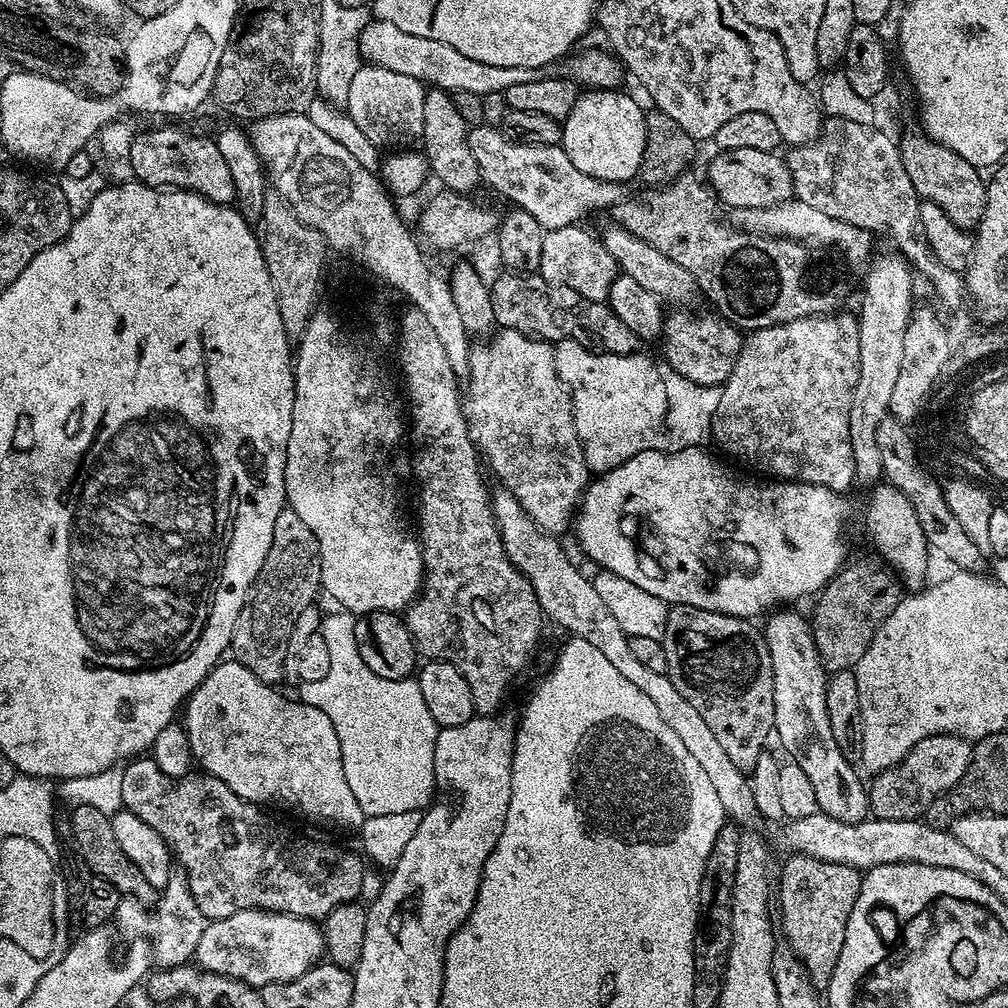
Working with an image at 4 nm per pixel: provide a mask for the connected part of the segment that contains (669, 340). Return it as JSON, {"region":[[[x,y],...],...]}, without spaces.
{"region":[[[686,308],[675,309],[664,320],[660,342],[664,344],[664,356],[672,368],[670,370],[698,385],[723,385],[736,365],[743,344],[743,333],[713,315],[698,316],[688,311]]]}

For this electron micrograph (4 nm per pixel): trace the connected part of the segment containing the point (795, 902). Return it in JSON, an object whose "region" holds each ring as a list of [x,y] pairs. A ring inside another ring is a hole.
{"region":[[[795,854],[787,857],[789,860],[782,864],[782,926],[784,927],[784,937],[787,947],[791,948],[792,955],[800,959],[804,969],[808,971],[808,976],[812,983],[817,986],[827,985],[832,976],[836,974],[838,966],[838,954],[842,954],[842,942],[846,938],[846,922],[850,922],[850,910],[854,910],[854,902],[858,902],[858,894],[860,893],[860,881],[862,872],[859,868],[851,868],[845,864],[835,864],[834,862],[822,862],[818,858],[810,858],[809,856],[798,856]]]}

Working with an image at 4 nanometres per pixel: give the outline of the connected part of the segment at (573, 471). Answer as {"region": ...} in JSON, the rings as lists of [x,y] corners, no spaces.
{"region":[[[505,328],[489,344],[473,347],[468,354],[468,369],[472,381],[463,393],[464,415],[468,419],[468,432],[483,463],[497,476],[503,488],[520,503],[525,514],[542,531],[561,534],[569,531],[578,511],[581,496],[590,483],[584,451],[576,439],[572,421],[572,401],[560,379],[556,376],[556,354],[551,343],[529,338],[515,328]]]}

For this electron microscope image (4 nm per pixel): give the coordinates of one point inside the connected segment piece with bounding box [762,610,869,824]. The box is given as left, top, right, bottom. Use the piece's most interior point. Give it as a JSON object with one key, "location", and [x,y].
{"location":[800,686]}

